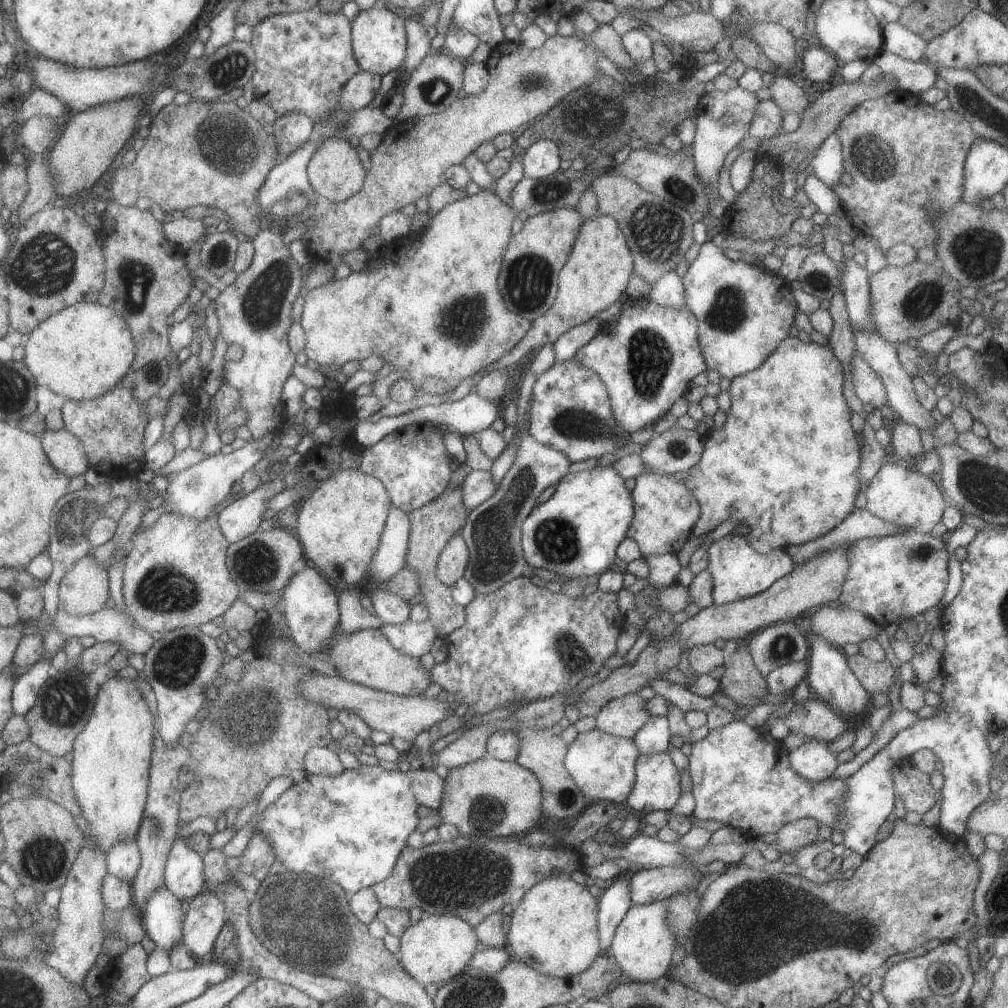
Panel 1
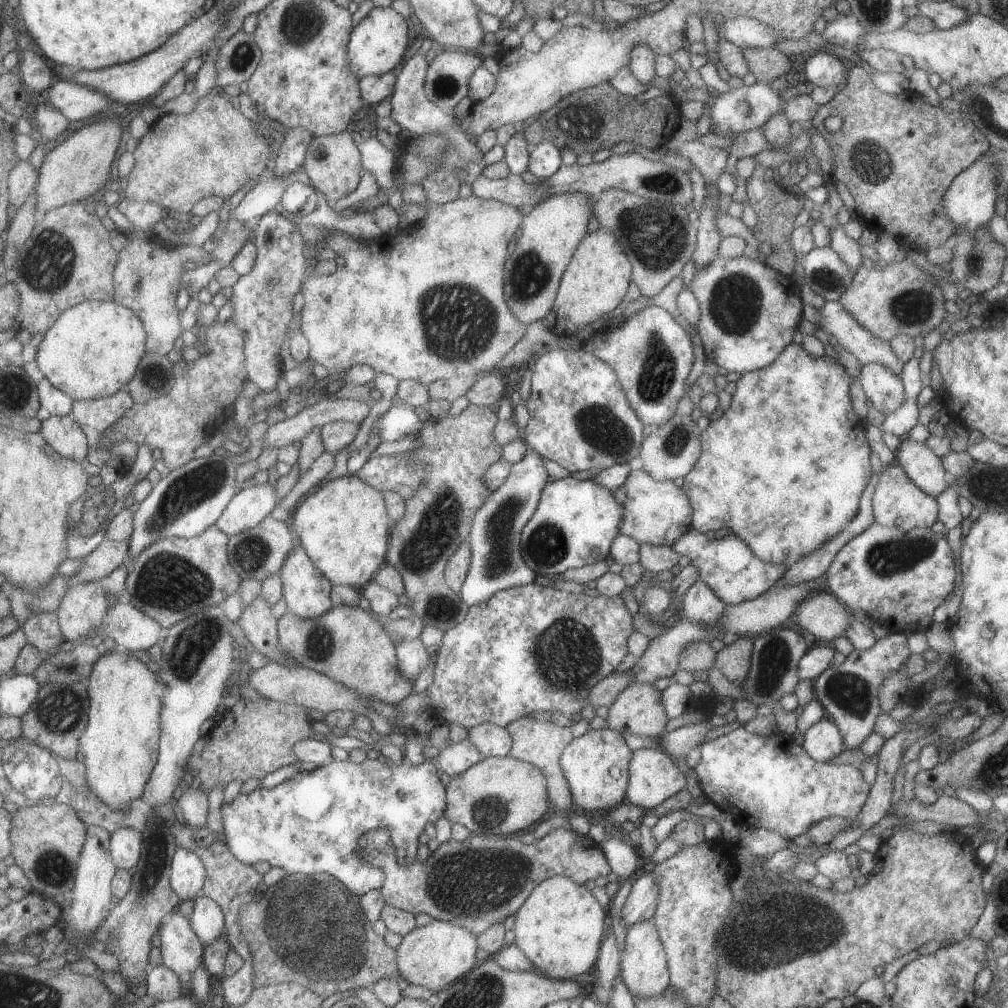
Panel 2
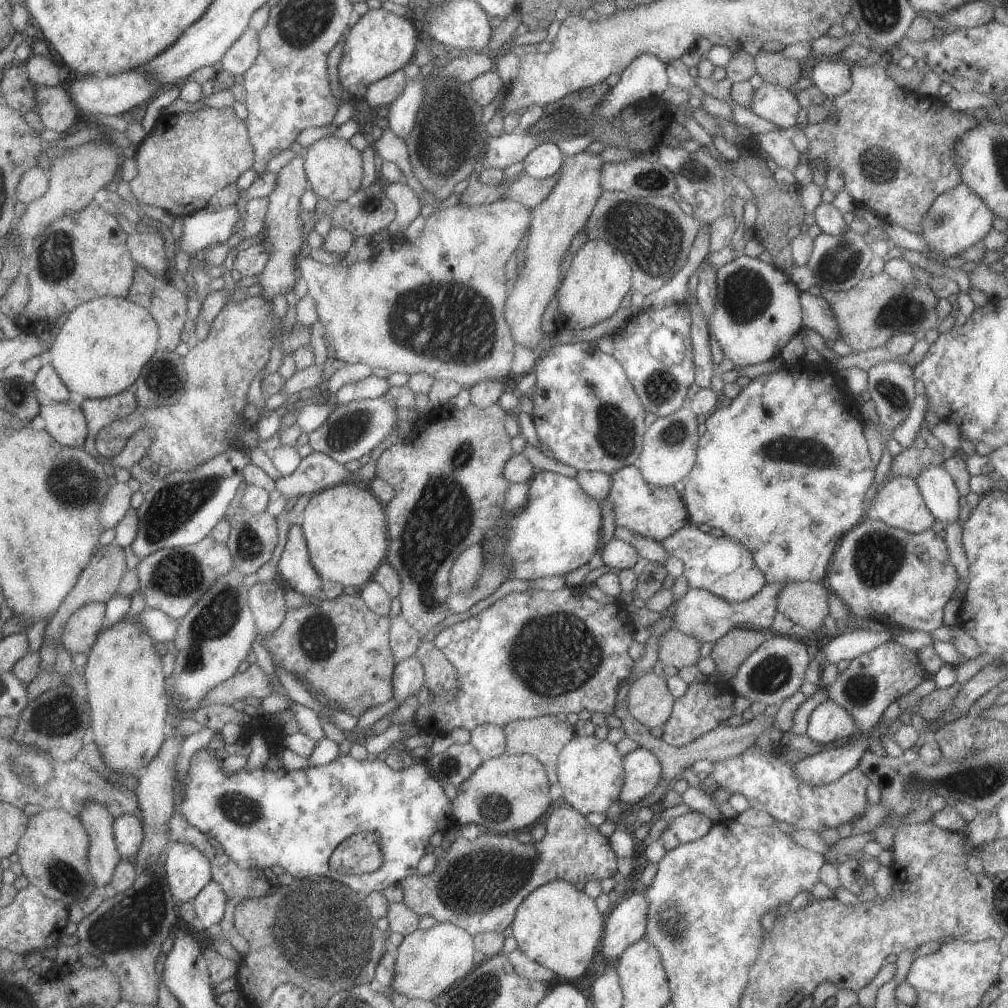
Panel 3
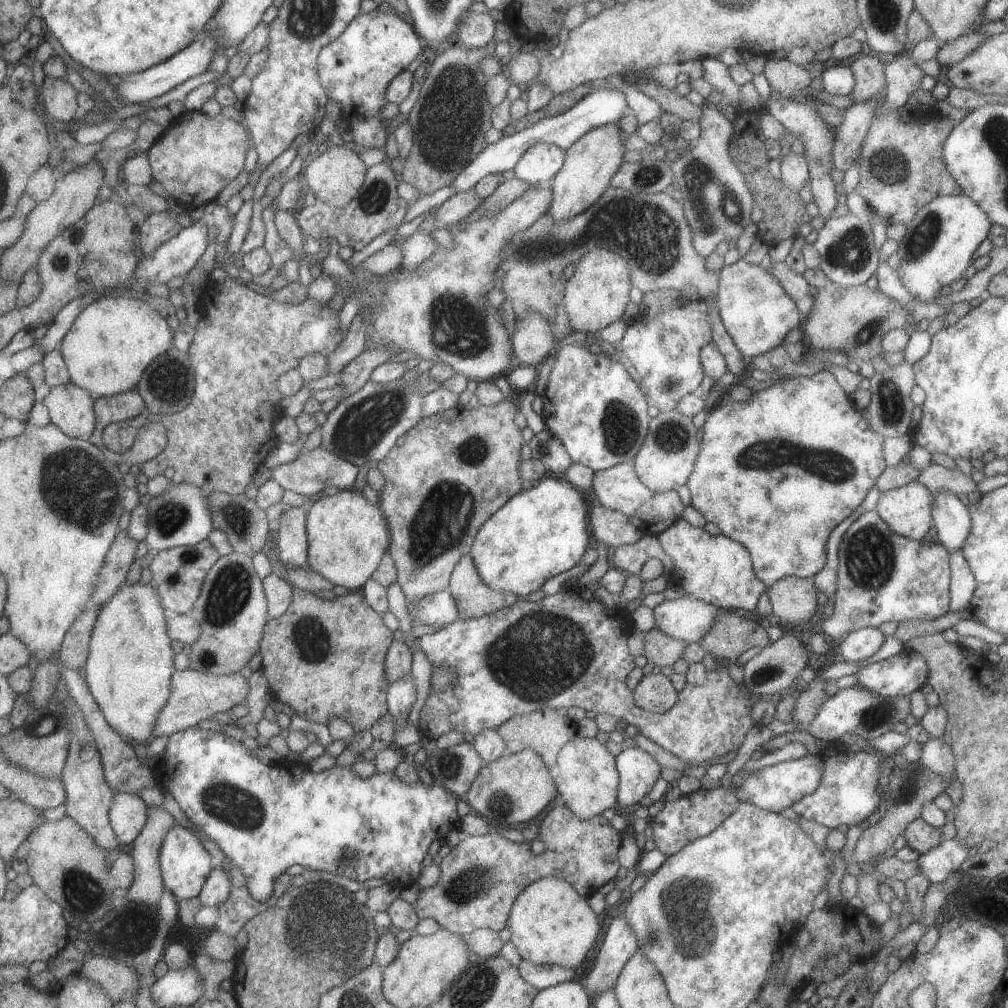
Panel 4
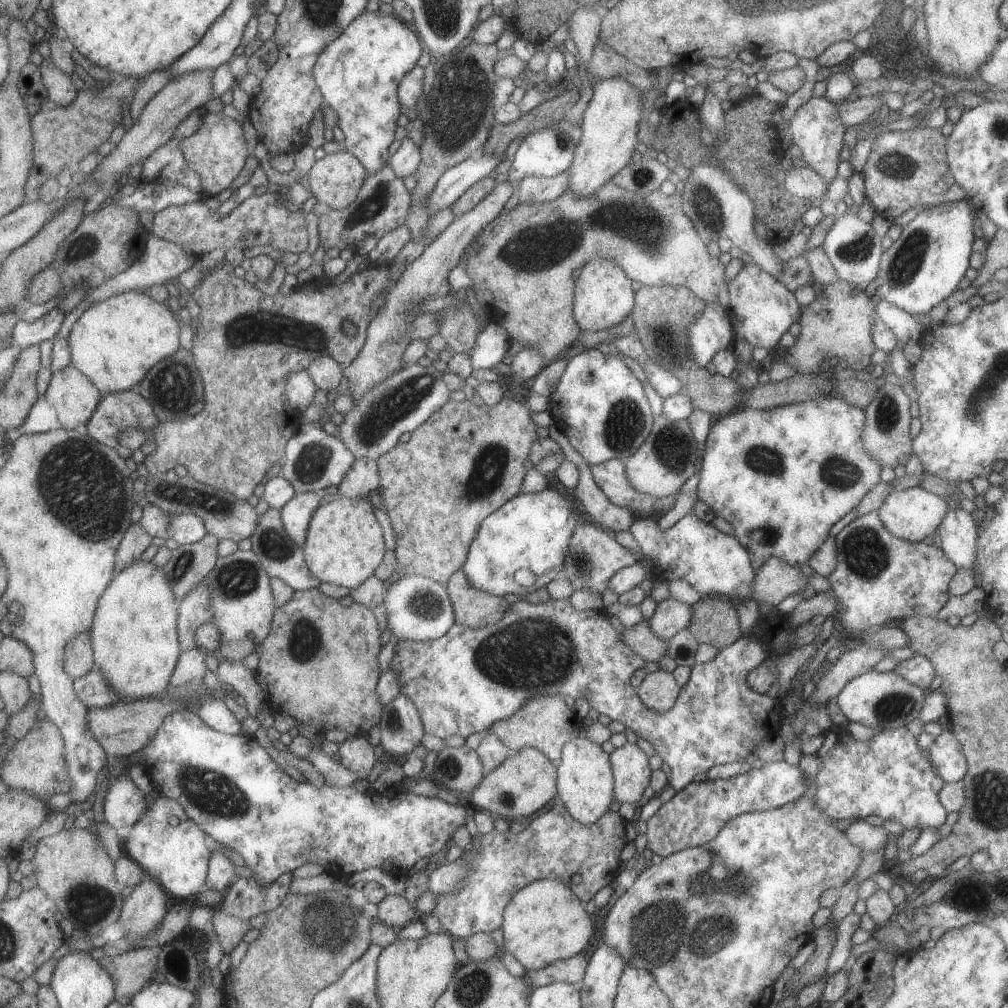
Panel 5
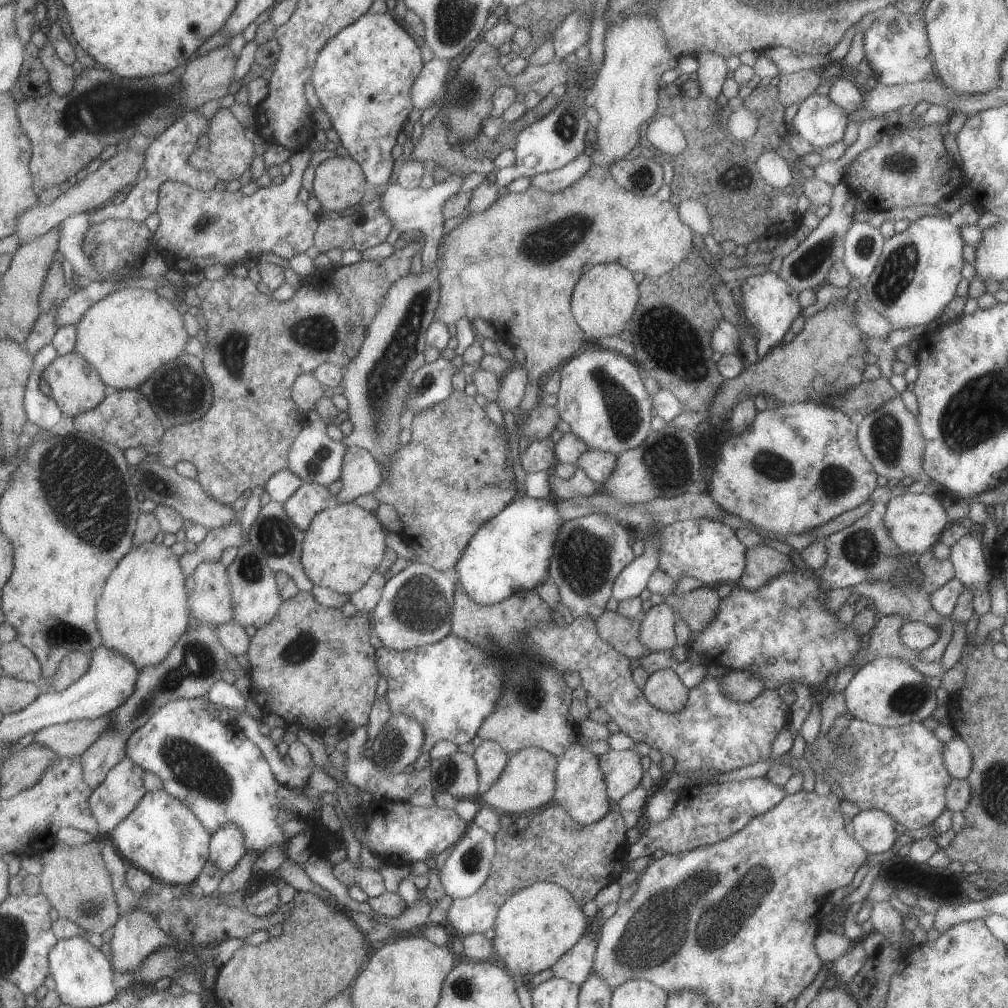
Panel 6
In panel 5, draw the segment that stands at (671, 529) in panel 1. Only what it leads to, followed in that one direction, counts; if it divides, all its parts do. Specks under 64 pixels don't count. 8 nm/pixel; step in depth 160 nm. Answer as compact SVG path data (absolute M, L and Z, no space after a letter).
M609 459L591 465L590 471L595 484L614 505L625 507L639 518L665 514L674 506L675 495L655 498L632 489L626 481L624 461Z

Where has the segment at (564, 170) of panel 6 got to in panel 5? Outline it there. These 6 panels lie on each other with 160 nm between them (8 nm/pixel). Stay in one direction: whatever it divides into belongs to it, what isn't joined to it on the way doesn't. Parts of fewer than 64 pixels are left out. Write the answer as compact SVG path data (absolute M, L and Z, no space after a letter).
M560 172L552 177L524 176L517 182L518 203L546 203L568 188L568 174Z

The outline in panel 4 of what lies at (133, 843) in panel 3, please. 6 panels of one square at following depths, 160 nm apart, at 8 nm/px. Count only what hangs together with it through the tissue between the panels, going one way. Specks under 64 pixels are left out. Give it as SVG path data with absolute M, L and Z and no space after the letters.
M114 793L108 819L119 846L129 844L146 821L146 806L138 793Z

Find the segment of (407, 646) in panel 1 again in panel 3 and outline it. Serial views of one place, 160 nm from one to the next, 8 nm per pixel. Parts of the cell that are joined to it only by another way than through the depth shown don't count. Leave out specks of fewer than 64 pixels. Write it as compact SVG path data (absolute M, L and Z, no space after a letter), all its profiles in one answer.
M409 657L395 664L392 674L392 698L401 704L406 698L415 695L424 684L424 670L417 658Z

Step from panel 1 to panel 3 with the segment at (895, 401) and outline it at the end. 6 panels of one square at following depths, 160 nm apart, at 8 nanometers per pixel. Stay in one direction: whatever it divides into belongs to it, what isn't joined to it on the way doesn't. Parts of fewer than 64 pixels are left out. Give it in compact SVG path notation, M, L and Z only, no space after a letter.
M799 291L798 301L802 314L802 326L812 329L826 342L838 339L836 320L823 297L813 296L807 291Z

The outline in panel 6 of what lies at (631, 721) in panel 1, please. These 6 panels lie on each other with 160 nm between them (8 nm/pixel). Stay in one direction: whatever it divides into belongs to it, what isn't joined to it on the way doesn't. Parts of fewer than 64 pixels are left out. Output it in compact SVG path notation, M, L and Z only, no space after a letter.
M666 668L648 674L642 693L652 707L674 713L685 706L688 688L672 668Z

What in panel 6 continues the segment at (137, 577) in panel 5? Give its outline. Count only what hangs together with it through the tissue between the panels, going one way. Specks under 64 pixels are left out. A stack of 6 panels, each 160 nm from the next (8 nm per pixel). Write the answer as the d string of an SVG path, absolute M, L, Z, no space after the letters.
M153 541L148 543L138 544L131 548L129 552L125 553L125 556L122 556L117 563L117 566L113 568L111 574L107 576L106 581L104 582L101 594L99 595L97 604L96 604L96 613L95 620L96 625L100 634L100 639L102 644L105 645L108 649L116 650L120 652L122 656L126 656L130 663L134 664L134 667L138 672L145 667L155 666L157 663L160 663L165 656L165 653L178 641L178 638L186 631L187 622L189 622L190 614L188 612L188 591L185 589L183 582L185 580L184 574L182 573L180 564L178 563L178 558L171 551L169 547L166 547L163 544L156 544Z

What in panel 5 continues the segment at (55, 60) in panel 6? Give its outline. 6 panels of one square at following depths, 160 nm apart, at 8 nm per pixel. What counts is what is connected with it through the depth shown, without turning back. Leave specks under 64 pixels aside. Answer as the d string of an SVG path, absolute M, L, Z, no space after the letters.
M50 57L44 58L39 68L48 99L60 107L69 104L77 91L69 75L61 72Z

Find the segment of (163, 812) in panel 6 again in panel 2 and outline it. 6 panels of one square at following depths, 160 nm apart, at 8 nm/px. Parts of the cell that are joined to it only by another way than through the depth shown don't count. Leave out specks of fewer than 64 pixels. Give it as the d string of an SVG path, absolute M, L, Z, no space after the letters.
M176 847L169 865L170 887L179 901L194 900L200 895L206 877L202 860L189 849Z

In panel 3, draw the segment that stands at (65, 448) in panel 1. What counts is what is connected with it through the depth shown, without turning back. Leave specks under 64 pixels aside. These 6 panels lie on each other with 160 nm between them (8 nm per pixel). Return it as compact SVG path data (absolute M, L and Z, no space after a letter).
M67 399L67 402L51 401L41 405L38 413L45 421L45 430L63 446L83 447L88 430L81 410L79 399Z

